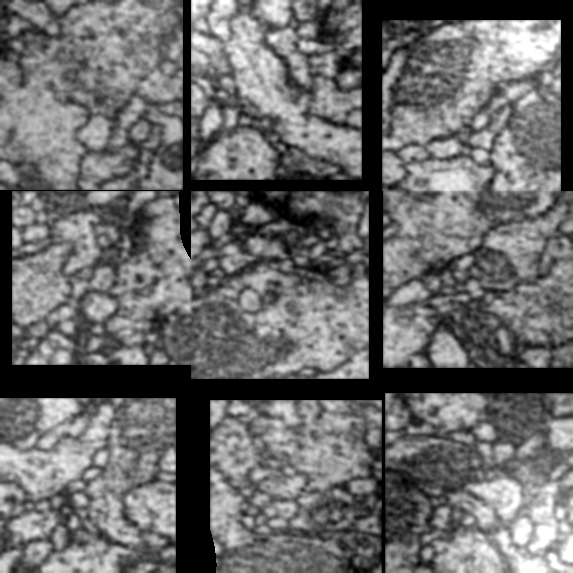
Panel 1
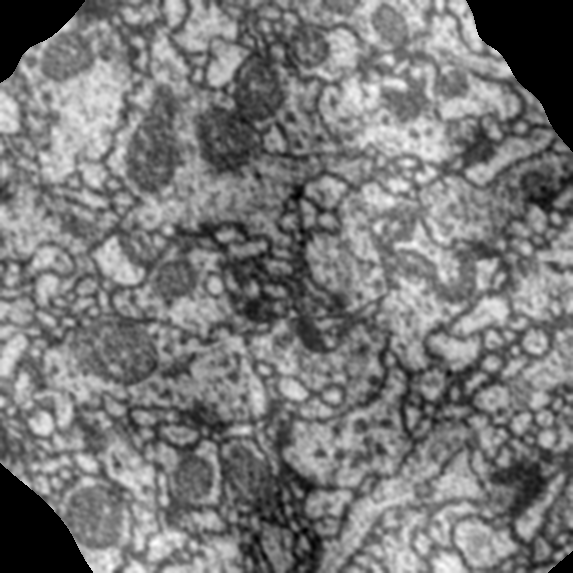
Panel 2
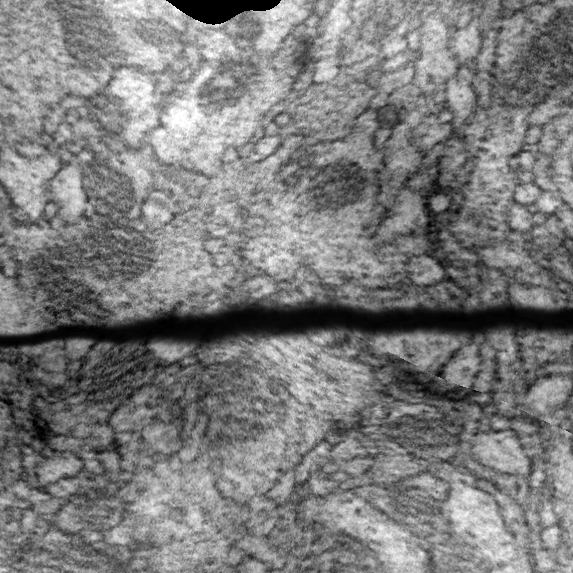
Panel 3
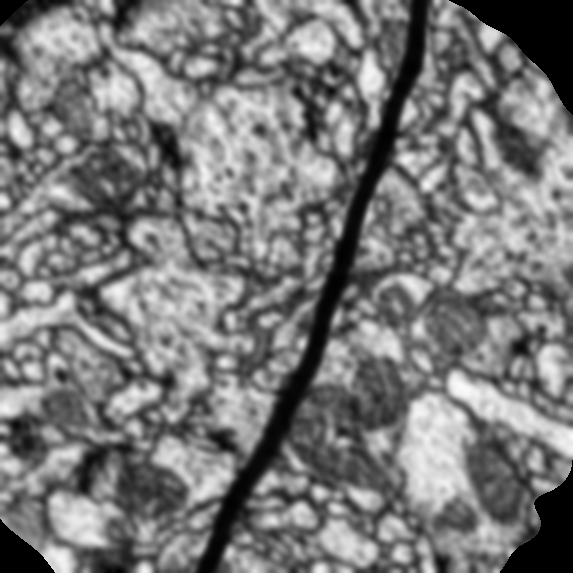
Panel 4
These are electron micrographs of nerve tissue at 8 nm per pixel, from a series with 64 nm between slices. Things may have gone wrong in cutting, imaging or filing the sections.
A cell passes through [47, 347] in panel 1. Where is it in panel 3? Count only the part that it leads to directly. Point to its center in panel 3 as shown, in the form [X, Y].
[401, 164]

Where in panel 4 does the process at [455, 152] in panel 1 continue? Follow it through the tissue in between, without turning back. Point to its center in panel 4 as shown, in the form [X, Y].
[413, 162]

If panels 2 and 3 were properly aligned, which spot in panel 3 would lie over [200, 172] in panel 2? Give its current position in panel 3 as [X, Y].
[121, 286]

